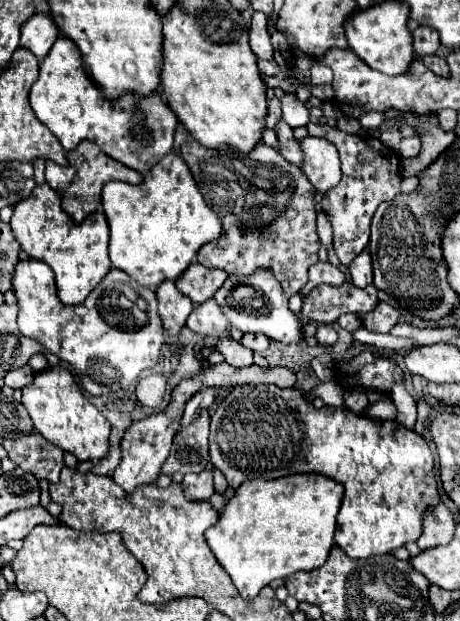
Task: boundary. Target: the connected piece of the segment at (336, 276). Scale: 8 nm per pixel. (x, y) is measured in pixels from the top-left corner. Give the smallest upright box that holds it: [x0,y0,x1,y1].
[300,261,345,296]

